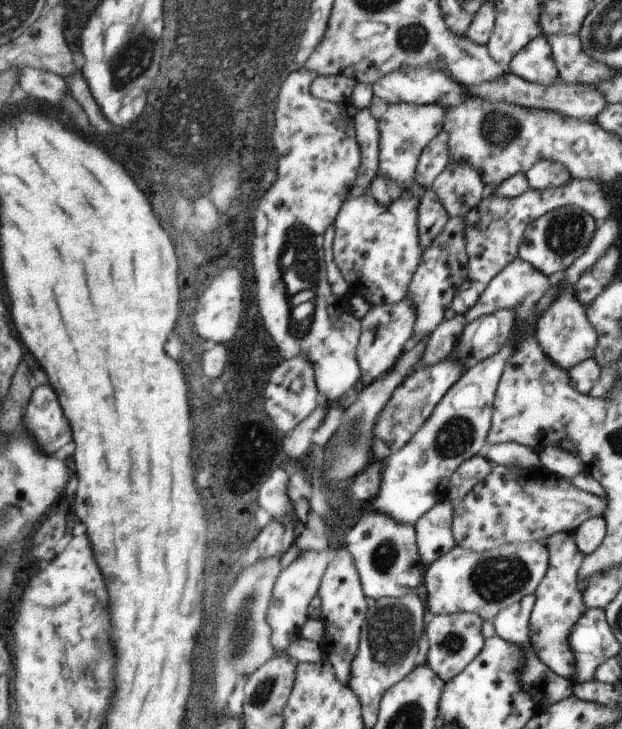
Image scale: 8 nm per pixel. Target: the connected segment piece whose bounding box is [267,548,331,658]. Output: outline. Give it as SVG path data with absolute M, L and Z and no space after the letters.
M331 548L321 550L321 552L307 550L307 552L299 554L299 558L295 562L291 562L291 566L287 566L287 570L281 570L281 574L277 576L277 580L273 584L269 608L267 608L267 618L269 618L269 626L271 626L271 646L275 648L273 658L287 656L285 654L287 648L301 638L299 630L309 620L309 614L307 614L309 602L319 594L323 572L329 566L325 560L329 550Z

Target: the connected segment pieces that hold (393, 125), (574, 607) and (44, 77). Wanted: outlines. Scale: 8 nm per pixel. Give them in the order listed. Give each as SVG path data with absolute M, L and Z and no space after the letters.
M373 96L369 114L377 120L379 130L379 164L375 176L389 178L405 188L415 178L415 168L423 148L443 130L445 108L441 104L387 104L385 100Z
M573 532L553 534L547 538L545 546L551 550L551 570L547 570L547 578L543 578L539 588L533 592L535 606L529 616L529 644L551 672L571 680L575 674L575 652L569 648L569 636L575 622L587 612L587 604L579 592L579 568L585 556L577 550Z
M25 68L21 76L21 86L29 96L37 96L41 100L47 100L51 104L59 104L63 98L69 96L69 82L61 76L35 70L35 68Z

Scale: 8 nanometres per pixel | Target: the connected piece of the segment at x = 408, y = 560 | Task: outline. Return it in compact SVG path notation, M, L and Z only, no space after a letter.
M363 512L355 526L351 526L351 530L345 534L345 550L355 562L363 586L363 596L367 596L367 600L415 594L415 588L423 582L425 564L417 552L415 526L397 524L385 512Z

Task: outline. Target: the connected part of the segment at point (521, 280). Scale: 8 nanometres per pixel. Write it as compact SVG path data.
M515 258L509 266L505 266L491 282L489 282L489 286L479 294L479 298L477 298L477 304L473 306L473 308L469 308L465 314L463 314L463 318L467 320L467 324L469 322L473 322L473 320L477 320L479 316L489 316L491 312L497 312L497 310L509 310L509 312L513 312L515 314L515 322L513 322L513 330L527 330L529 326L529 320L533 320L535 316L535 306L539 304L539 300L547 294L547 290L549 290L551 286L549 286L549 282L547 282L547 276L543 274L543 272L539 272L539 270L535 270L529 262L525 262L525 260L519 260L519 258Z

